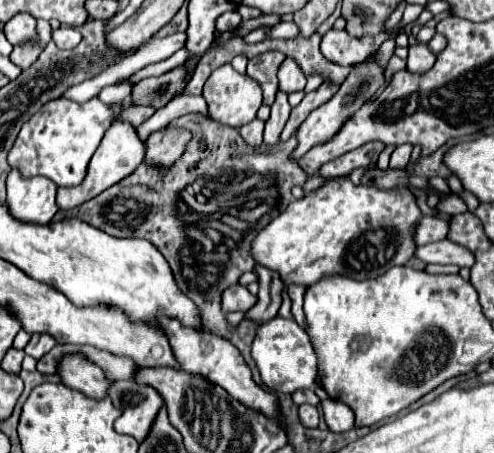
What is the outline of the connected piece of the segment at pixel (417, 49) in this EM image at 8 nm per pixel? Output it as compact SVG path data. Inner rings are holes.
M417 41L415 45L409 45L409 57L407 57L407 69L413 73L425 73L433 67L435 55L429 49L427 43Z

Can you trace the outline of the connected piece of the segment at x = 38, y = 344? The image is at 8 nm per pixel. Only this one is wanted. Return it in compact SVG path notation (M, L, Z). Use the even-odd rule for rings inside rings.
M33 335L31 341L29 341L27 347L25 347L25 353L39 361L45 353L49 353L49 351L53 349L55 343L57 343L57 341L55 341L51 335Z

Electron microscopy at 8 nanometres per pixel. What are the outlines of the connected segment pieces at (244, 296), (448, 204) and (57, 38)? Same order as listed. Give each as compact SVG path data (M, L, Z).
M233 285L223 293L223 311L249 311L257 303L257 297L247 291L243 285Z
M447 195L443 197L443 201L439 203L439 211L447 213L447 215L457 215L457 213L465 213L467 205L463 203L463 199L459 195Z
M59 27L53 29L53 41L59 49L75 49L81 43L81 33L73 27Z

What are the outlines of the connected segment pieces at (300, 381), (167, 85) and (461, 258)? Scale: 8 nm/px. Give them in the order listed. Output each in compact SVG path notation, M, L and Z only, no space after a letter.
M275 317L257 329L251 357L261 373L261 381L269 391L293 395L299 389L313 389L317 375L317 357L309 343L309 335L293 321Z
M175 67L161 77L143 79L133 87L133 101L137 105L151 105L155 109L165 107L175 95L183 93L187 85L183 77L185 77L183 67Z
M449 239L417 247L415 257L425 263L451 263L457 267L473 267L475 263L475 255L467 247L461 247Z

